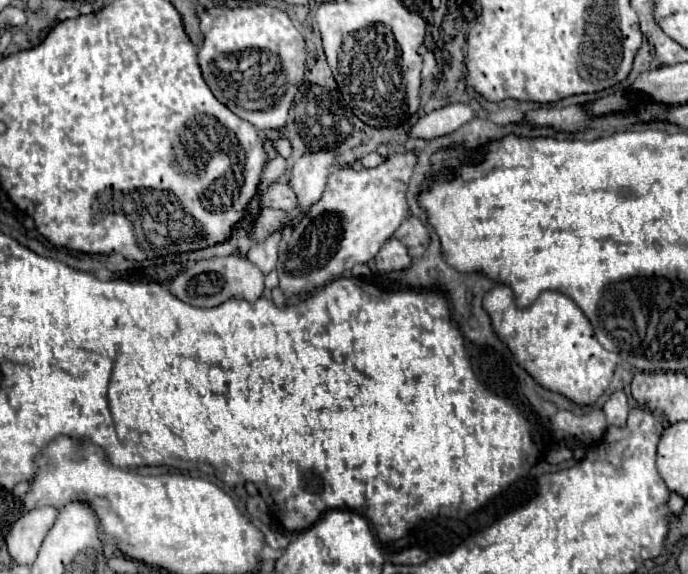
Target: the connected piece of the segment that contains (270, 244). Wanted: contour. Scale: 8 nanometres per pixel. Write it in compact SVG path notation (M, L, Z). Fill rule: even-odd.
M275 231L275 233L271 233L265 241L255 243L255 245L251 247L251 251L247 253L247 259L249 259L251 263L255 263L257 267L261 267L261 271L263 271L265 275L275 269L279 241L281 241L281 233Z

